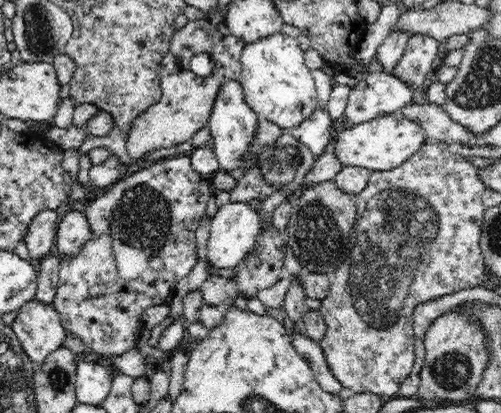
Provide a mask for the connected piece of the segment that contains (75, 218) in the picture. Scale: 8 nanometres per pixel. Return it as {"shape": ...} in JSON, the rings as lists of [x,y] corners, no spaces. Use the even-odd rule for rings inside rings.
{"shape":[[[82,208],[72,209],[62,218],[57,227],[55,247],[60,252],[59,257],[68,258],[73,255],[88,239],[91,239],[91,226],[87,214]]]}

